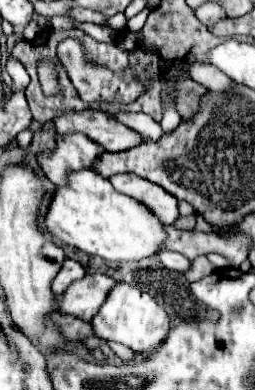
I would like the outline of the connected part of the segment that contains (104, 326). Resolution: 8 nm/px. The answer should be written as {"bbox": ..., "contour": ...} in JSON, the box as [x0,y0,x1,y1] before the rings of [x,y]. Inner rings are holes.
{"bbox":[90,282,168,354],"contour":[[[118,282],[108,292],[106,302],[98,310],[98,314],[90,320],[90,324],[94,328],[94,336],[108,340],[108,342],[120,342],[140,354],[152,350],[154,346],[158,348],[168,334],[168,314],[156,304],[156,300],[150,294],[126,282]]]}

